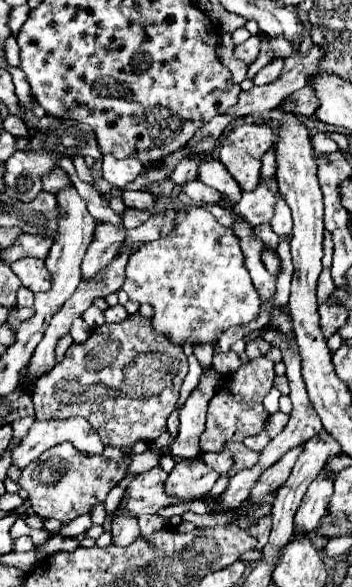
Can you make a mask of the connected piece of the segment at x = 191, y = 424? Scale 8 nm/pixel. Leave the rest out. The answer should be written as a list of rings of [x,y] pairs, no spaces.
[[[213,369],[201,375],[199,385],[193,389],[193,393],[189,395],[189,399],[185,401],[179,413],[181,425],[179,425],[179,435],[171,445],[171,455],[177,455],[177,457],[183,455],[183,459],[193,459],[201,455],[199,437],[205,429],[207,403],[219,391],[219,385],[223,385],[223,377]]]

